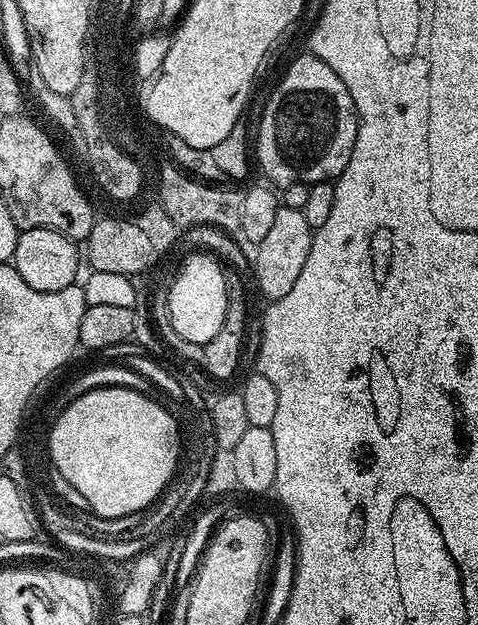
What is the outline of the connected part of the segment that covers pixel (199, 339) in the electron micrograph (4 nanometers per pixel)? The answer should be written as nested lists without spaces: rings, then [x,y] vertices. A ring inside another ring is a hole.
[[[196,251],[191,255],[193,257],[186,258],[184,266],[177,271],[172,285],[167,286],[166,302],[170,323],[178,335],[187,344],[203,347],[210,343],[210,339],[214,339],[214,335],[218,335],[218,331],[222,331],[222,323],[226,319],[226,269],[211,252]]]

